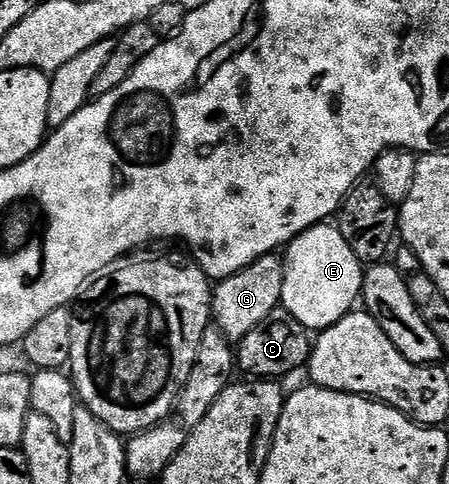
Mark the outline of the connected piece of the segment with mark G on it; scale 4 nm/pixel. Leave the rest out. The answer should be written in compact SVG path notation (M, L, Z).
M271 254L269 256L262 256L257 262L246 267L244 271L229 276L228 279L221 280L215 285L211 293L211 317L213 323L220 328L229 341L237 342L243 340L256 326L267 323L274 314L272 312L275 309L279 309L283 294L284 272L285 265L283 261L277 255Z

